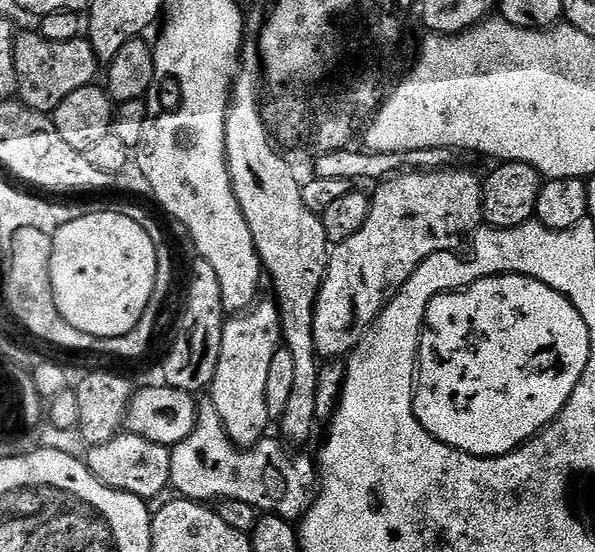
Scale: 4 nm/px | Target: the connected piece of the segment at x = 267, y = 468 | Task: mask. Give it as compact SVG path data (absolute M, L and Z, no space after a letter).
M204 396L199 399L196 407L196 427L186 440L171 447L170 460L170 486L179 497L189 502L202 502L216 504L221 500L242 500L242 504L250 504L255 510L264 514L276 514L280 518L289 520L303 519L312 506L313 497L318 489L318 466L308 452L290 452L283 441L268 442L261 440L254 449L235 446L218 416L218 408L214 408L211 397Z

